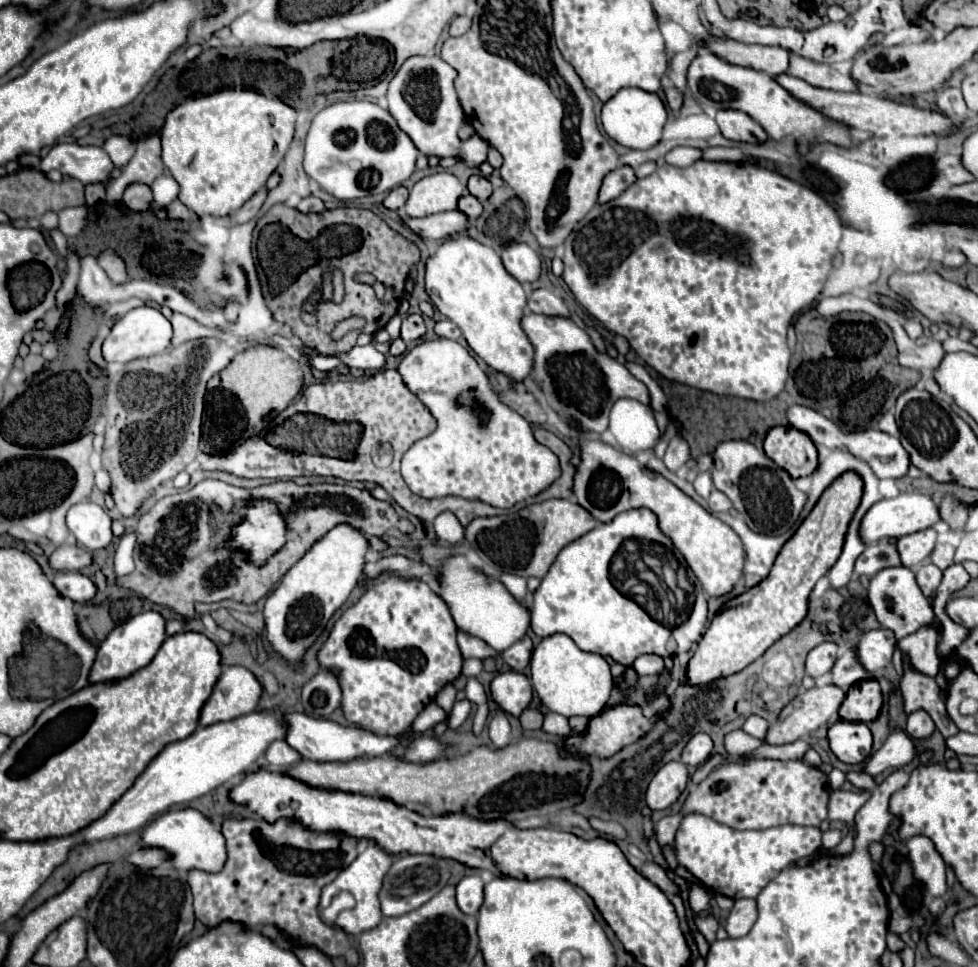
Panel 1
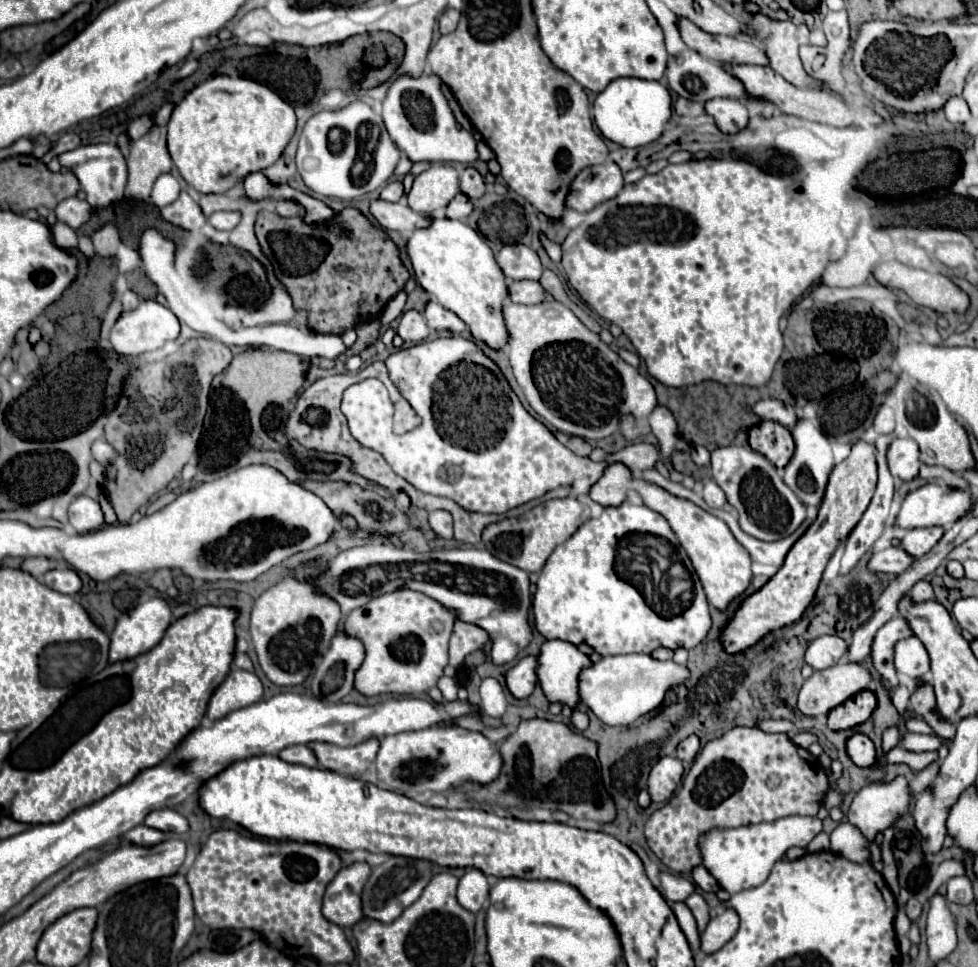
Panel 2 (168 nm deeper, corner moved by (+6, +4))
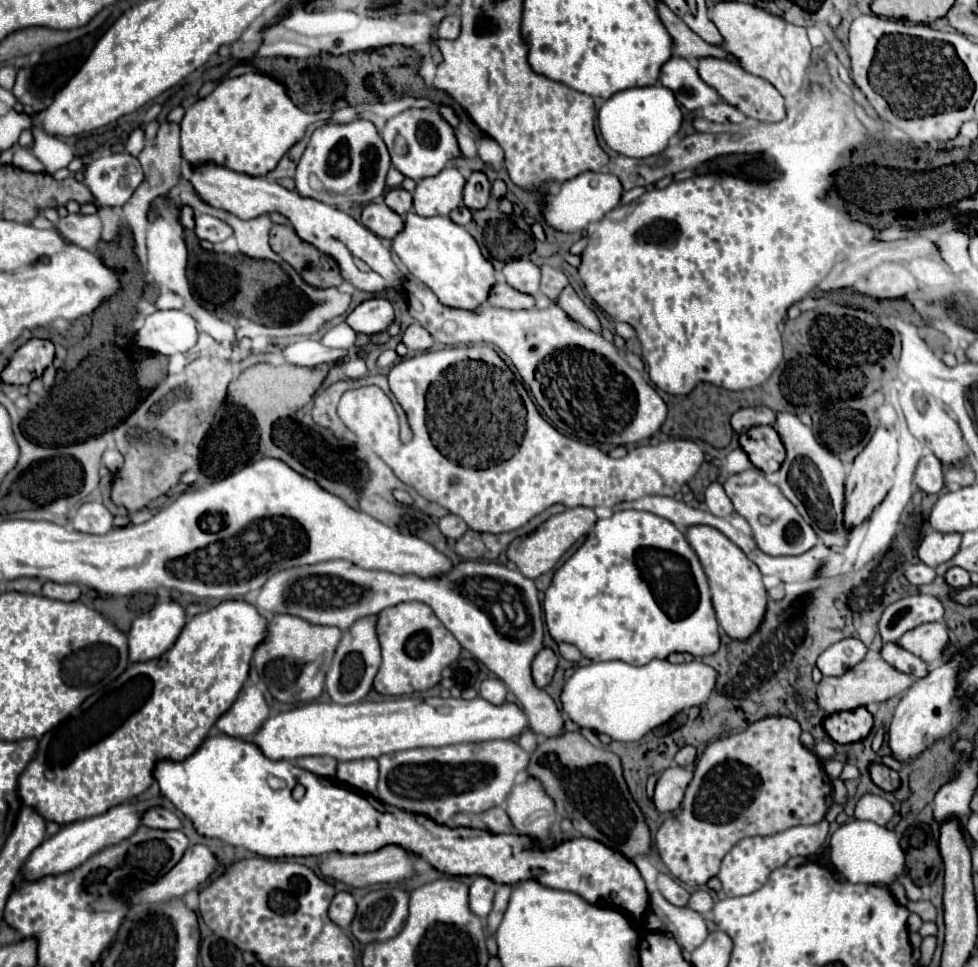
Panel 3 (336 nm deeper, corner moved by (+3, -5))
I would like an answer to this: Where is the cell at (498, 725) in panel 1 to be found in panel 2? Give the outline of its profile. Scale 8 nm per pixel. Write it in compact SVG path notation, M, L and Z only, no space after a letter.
M484 678L480 686L480 696L482 696L484 712L492 718L502 718L506 710L506 696L500 682L494 678Z

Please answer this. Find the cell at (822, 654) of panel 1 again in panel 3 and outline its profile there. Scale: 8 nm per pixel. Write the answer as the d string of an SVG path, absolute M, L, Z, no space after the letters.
M843 639L835 645L831 645L829 649L825 649L819 659L817 659L817 667L821 669L823 675L845 675L851 667L855 667L859 661L863 661L863 657L867 655L867 645L861 643L859 639Z

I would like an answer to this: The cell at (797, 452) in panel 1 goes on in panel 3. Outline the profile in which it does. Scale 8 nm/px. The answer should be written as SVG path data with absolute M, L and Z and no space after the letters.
M767 425L751 427L749 431L745 431L739 437L739 445L747 453L749 461L765 473L777 471L785 459L785 447L777 431Z

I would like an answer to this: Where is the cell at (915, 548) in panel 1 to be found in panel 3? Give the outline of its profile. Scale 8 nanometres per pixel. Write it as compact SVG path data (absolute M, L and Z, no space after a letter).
M931 531L919 547L919 559L929 567L937 567L937 565L949 561L959 551L959 547L961 547L959 533Z

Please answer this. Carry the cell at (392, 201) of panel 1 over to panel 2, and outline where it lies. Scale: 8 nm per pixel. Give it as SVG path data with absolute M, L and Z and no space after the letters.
M390 182L384 186L384 190L380 192L380 198L386 202L398 202L404 196L404 186L402 182Z

